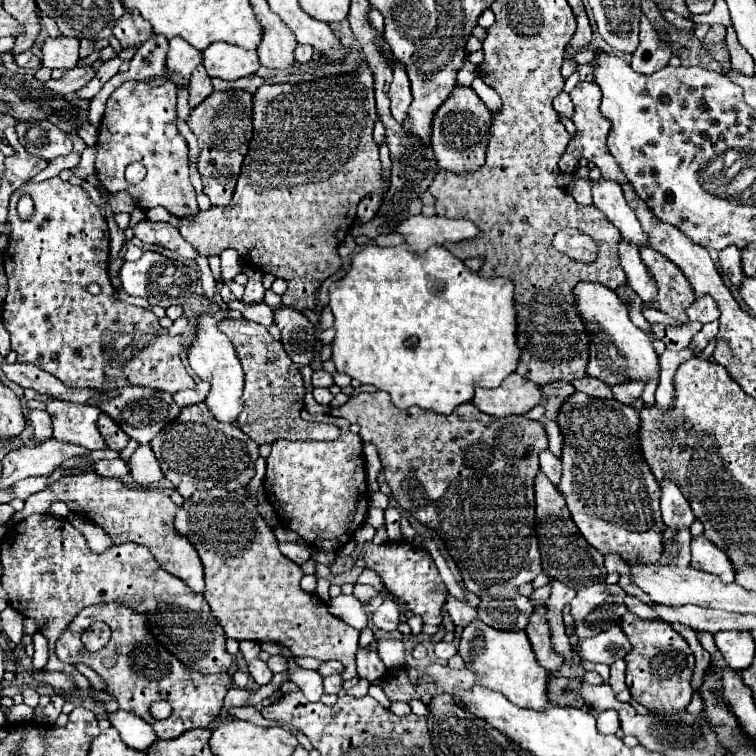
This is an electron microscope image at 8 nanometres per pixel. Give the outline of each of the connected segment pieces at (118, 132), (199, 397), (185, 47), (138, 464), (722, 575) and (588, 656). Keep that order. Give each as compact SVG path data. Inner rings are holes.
M124 82L120 88L116 88L108 102L106 102L106 112L98 128L98 142L96 142L96 176L108 192L122 192L126 190L136 206L142 210L150 210L156 206L166 208L170 214L184 218L188 214L198 212L196 204L196 192L190 182L190 172L188 172L188 146L184 136L178 132L176 126L176 86L172 82L164 82L158 88L148 86L146 82ZM130 162L142 162L148 170L146 178L138 184L128 184L124 178L124 168Z
M198 382L194 388L176 392L176 394L174 394L174 402L176 402L180 408L190 406L190 404L198 404L198 402L202 402L202 400L208 396L208 390L210 390L210 384L208 384L208 382Z
M174 38L170 42L170 50L166 56L166 68L172 72L180 72L184 80L188 82L192 76L192 70L202 64L202 52L192 48L186 40Z
M140 444L136 448L136 452L128 460L128 466L130 466L132 478L140 486L146 486L150 482L156 482L156 480L164 478L164 474L160 472L158 460L156 460L156 456L154 456L154 452L152 452L152 448L148 444Z
M704 534L692 540L692 562L690 562L690 566L718 576L724 584L734 582L732 562L726 558L726 554L718 546L710 544L710 540L704 538Z
M618 622L612 624L610 630L604 630L594 638L582 640L580 648L582 648L584 660L594 662L594 664L608 664L608 666L616 662L618 658L624 658L632 650Z

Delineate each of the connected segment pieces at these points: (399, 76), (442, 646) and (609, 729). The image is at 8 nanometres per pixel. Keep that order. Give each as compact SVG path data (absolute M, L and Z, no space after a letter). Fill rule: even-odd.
M396 66L394 68L394 80L390 84L390 108L392 108L392 116L396 122L404 122L408 116L408 108L412 102L412 92L410 92L410 80L408 74L404 70L404 66Z
M438 642L438 644L434 646L434 654L436 654L438 658L442 658L442 660L452 658L456 652L458 652L456 646L454 646L454 644L448 644L448 642Z
M604 710L596 716L600 734L616 734L620 730L620 718L614 710Z

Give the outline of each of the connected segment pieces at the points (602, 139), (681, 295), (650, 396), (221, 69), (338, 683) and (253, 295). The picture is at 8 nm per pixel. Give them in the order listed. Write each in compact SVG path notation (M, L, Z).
M578 84L574 90L572 90L572 102L574 102L574 116L572 116L572 122L574 122L574 126L576 126L576 136L570 140L570 144L568 144L568 148L566 148L566 152L564 152L564 156L560 158L560 170L562 172L572 172L574 168L576 168L576 162L580 160L580 158L586 158L586 160L590 160L590 162L594 162L598 168L600 168L600 172L602 172L602 178L604 180L614 180L614 182L620 182L622 186L626 186L628 184L628 180L626 180L626 176L624 176L624 172L620 170L620 166L616 164L616 160L614 160L614 156L608 152L608 146L606 146L606 136L608 136L608 132L610 132L610 124L608 124L608 120L600 114L600 110L598 110L598 106L600 106L600 98L602 98L602 92L600 92L600 88L596 88L596 84Z
M648 246L640 248L640 258L648 268L650 276L656 280L658 288L658 296L652 302L644 302L642 308L654 308L674 316L680 322L688 322L686 308L696 300L696 296L686 276L682 276L668 258Z
M657 373L656 378L646 383L646 386L641 396L644 403L646 404L655 403L655 391L657 389L658 383L659 383L659 373Z
M214 42L204 50L204 68L210 78L238 80L256 74L260 68L256 50L246 50L226 42Z
M332 674L328 678L324 678L324 692L326 694L338 694L342 690L342 676L340 674Z
M248 266L244 270L244 274L248 276L248 284L246 284L246 292L244 292L244 298L242 302L244 304L256 304L256 302L262 302L264 300L264 286L262 286L262 272L258 268L252 268Z

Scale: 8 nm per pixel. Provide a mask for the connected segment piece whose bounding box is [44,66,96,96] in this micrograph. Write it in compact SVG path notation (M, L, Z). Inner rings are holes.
M76 66L74 70L64 72L62 78L58 80L48 80L44 82L44 88L56 94L68 94L68 92L76 92L80 88L84 88L92 78L96 76L96 70L92 66Z

